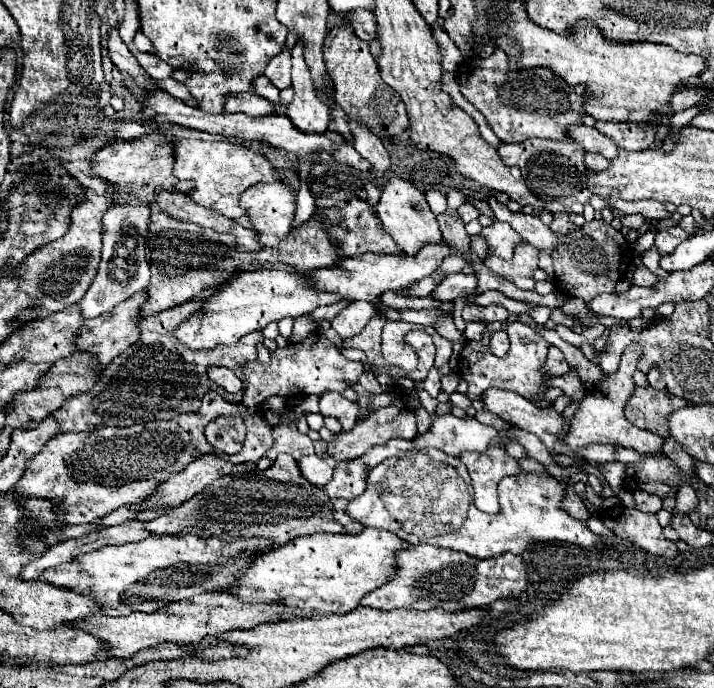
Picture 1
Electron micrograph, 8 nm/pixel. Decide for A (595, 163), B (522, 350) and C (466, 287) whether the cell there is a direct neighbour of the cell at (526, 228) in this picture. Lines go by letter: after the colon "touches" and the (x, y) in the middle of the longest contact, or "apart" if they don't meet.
A: apart
B: apart
C: apart

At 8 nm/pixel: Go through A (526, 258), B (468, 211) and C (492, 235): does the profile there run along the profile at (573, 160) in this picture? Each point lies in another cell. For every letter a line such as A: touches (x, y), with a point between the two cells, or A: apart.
A: apart
B: apart
C: apart

